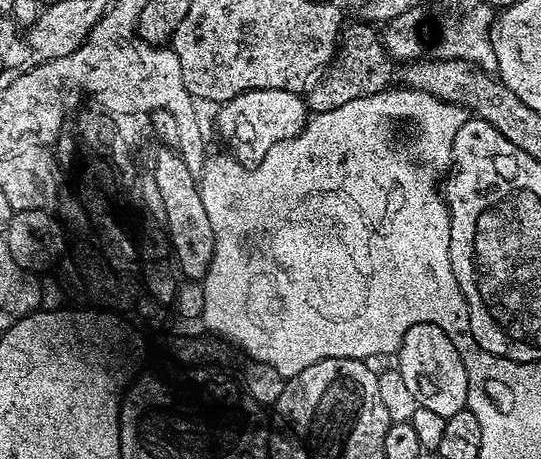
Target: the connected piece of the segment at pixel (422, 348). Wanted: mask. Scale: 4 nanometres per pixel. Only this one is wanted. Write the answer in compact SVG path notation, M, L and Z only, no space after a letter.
M433 323L410 325L400 342L398 352L398 370L414 393L414 401L418 407L430 409L438 413L438 417L449 419L454 413L465 410L468 406L468 374L466 365L460 356L460 350L446 337L442 329Z

